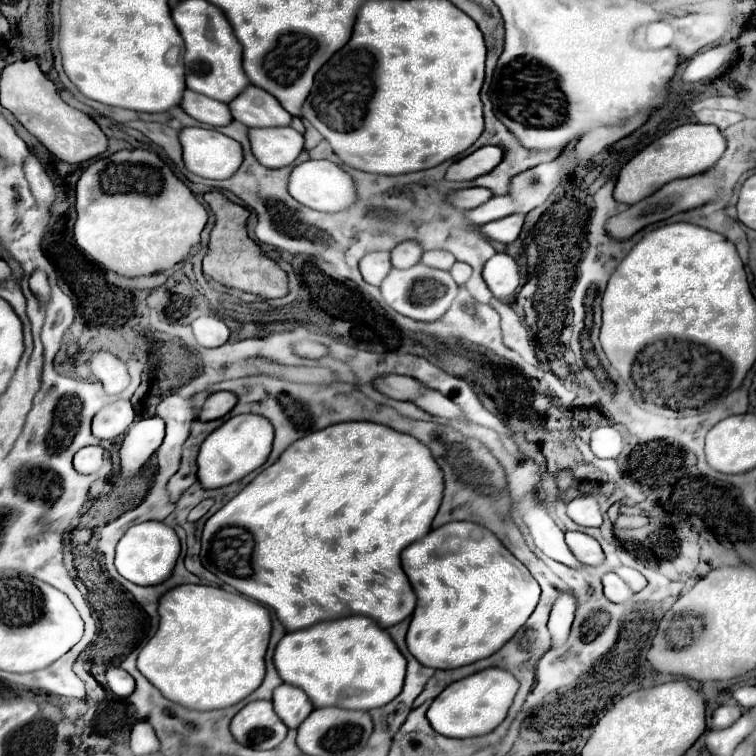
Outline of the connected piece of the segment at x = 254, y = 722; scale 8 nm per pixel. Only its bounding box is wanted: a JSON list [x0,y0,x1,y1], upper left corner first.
[231,701,287,749]

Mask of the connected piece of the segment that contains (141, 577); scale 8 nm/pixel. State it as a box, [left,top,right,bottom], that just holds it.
[115,521,179,585]

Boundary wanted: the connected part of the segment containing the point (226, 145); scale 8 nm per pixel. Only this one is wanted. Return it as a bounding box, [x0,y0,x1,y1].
[179,127,243,179]

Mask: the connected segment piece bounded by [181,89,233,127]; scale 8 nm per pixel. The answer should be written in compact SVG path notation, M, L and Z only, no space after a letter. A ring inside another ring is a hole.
M185 91L183 95L183 101L181 101L181 107L197 121L201 123L209 123L209 125L215 125L215 127L221 127L221 125L229 125L233 121L233 115L231 115L231 109L227 103L219 103L215 99L207 99L195 91Z

